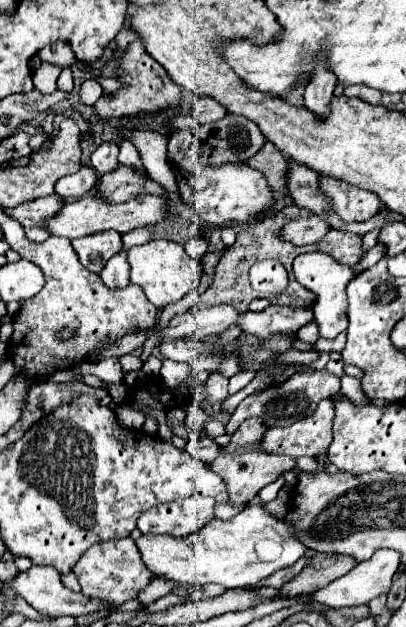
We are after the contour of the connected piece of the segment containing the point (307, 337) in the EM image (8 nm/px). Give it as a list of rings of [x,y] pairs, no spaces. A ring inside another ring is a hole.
[[[312,321],[312,323],[308,323],[306,327],[302,327],[300,331],[298,331],[298,339],[302,339],[304,343],[316,343],[320,337],[318,337],[318,327],[316,327],[316,323]]]

